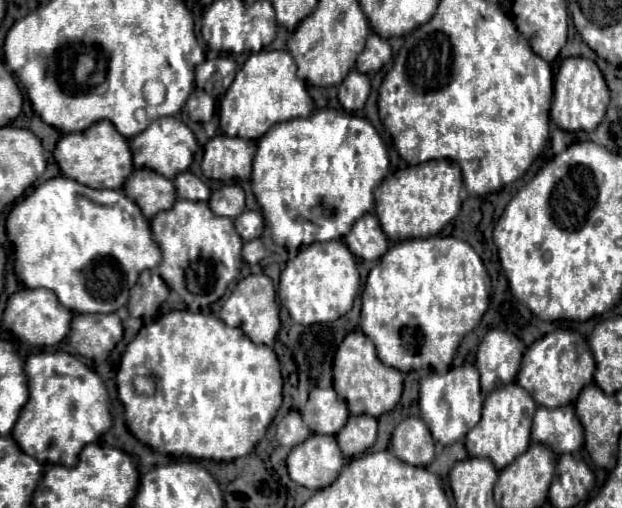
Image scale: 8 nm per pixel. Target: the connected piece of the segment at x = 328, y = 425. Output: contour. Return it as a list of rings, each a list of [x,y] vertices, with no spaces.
[[[331,363],[331,385],[329,387],[315,387],[311,393],[309,393],[309,401],[305,405],[305,411],[303,411],[303,417],[305,417],[305,423],[307,427],[313,431],[313,433],[327,433],[327,435],[335,435],[339,433],[339,429],[343,429],[343,425],[347,423],[347,417],[349,417],[349,411],[347,411],[347,403],[331,389],[333,387],[332,380],[332,363]]]

